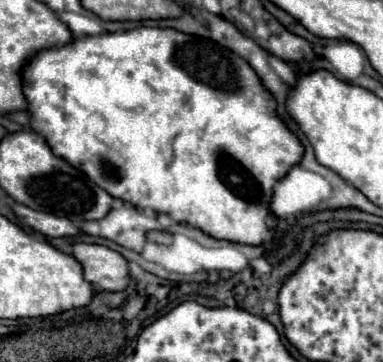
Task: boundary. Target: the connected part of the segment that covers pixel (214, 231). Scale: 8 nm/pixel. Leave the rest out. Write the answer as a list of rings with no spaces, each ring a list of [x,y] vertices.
[[[138,27],[124,33],[106,33],[96,37],[74,39],[70,45],[64,45],[60,49],[44,49],[36,53],[24,67],[22,79],[24,79],[24,95],[28,99],[28,111],[32,115],[32,129],[44,135],[44,139],[58,157],[66,159],[70,165],[86,173],[90,181],[100,185],[112,197],[132,203],[138,209],[148,207],[156,213],[166,213],[174,221],[192,225],[214,239],[226,239],[254,247],[270,243],[274,239],[274,229],[268,225],[268,219],[274,219],[274,213],[270,209],[274,185],[286,177],[288,169],[300,163],[300,157],[304,157],[304,145],[278,117],[272,93],[268,93],[264,85],[260,85],[260,79],[256,77],[256,73],[252,73],[248,61],[236,57],[236,53],[232,53],[230,49],[224,49],[222,45],[216,45],[210,39],[186,35],[176,29]]]

